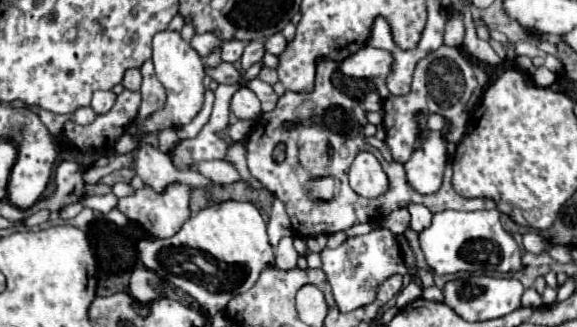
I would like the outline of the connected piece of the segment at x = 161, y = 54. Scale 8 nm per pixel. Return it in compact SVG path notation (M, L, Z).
M163 30L159 34L153 36L153 64L155 64L155 74L159 78L159 82L165 86L167 90L167 102L161 110L149 114L145 118L145 122L141 126L137 124L131 124L127 128L127 132L115 142L113 150L117 154L127 154L135 148L137 142L141 142L145 136L157 132L157 130L165 130L165 128L179 128L187 122L191 122L199 110L203 108L203 92L205 92L205 86L203 86L203 78L205 78L205 64L201 60L201 56L189 46L189 42L185 42L181 38L179 32L169 32L169 30Z

